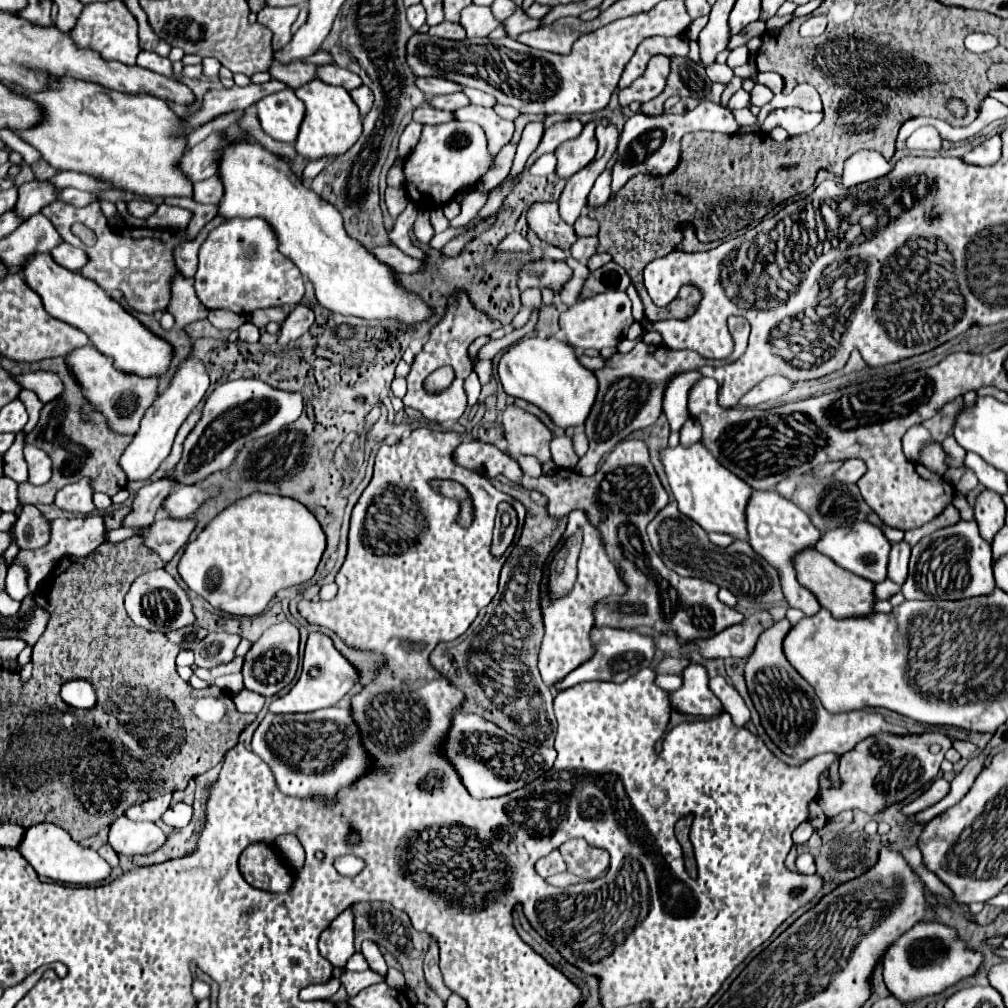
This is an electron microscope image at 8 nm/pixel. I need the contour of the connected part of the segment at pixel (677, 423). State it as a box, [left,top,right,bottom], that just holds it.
[664,372,702,430]

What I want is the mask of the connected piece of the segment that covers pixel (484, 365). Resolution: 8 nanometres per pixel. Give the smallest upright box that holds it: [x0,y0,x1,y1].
[470,356,492,384]

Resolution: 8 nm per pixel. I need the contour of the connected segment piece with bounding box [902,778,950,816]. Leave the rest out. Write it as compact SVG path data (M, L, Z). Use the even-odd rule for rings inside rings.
M944 778L934 780L932 786L930 786L924 794L920 794L914 802L910 802L908 806L902 808L902 814L910 816L910 814L916 814L916 812L920 812L920 810L924 810L924 808L936 804L938 800L942 800L942 798L948 794L948 790L950 790L950 784L948 784Z

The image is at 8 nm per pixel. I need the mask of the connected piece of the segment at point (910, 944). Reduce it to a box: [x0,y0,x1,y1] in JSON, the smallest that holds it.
[884,922,984,1002]

